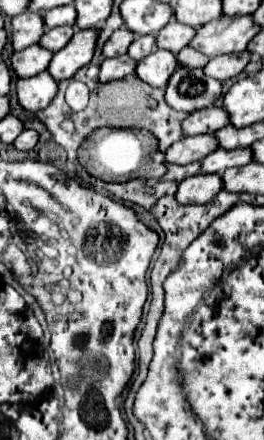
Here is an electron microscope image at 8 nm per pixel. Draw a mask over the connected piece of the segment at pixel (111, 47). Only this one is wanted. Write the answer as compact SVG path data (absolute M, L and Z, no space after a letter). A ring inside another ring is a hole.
M120 28L120 30L116 30L116 32L110 36L110 40L104 44L102 54L108 56L108 58L126 54L130 42L134 42L134 32L130 32L128 28Z

